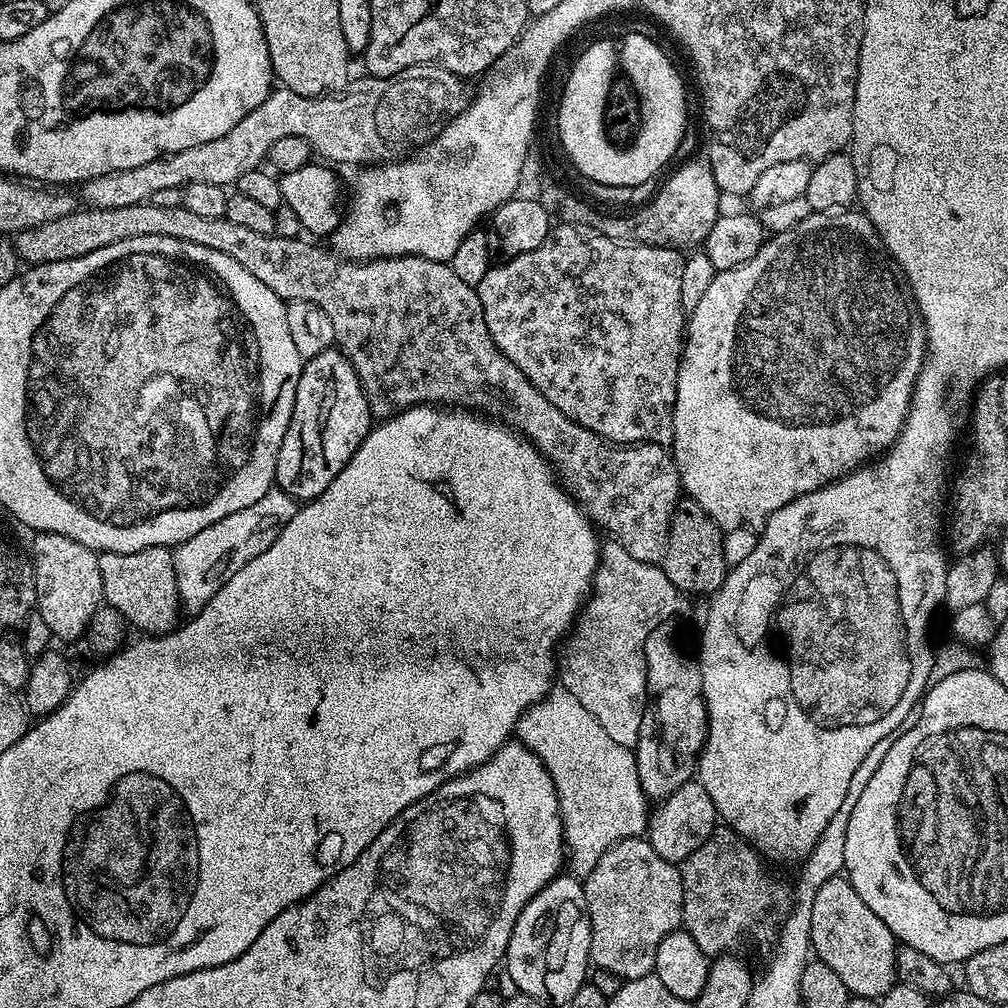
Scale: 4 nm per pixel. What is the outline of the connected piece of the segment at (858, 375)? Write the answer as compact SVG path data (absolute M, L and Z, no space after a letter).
M841 210L835 214L817 212L798 222L798 226L765 239L750 262L734 270L717 272L706 295L686 320L684 355L680 357L674 406L674 438L670 451L687 499L698 502L698 506L702 506L705 514L724 532L745 526L760 530L775 512L782 510L782 506L794 502L802 494L810 494L824 484L847 476L849 472L887 452L900 436L904 419L912 406L912 391L920 367L924 365L927 343L928 333L908 279L900 265L884 251L878 230L863 211Z

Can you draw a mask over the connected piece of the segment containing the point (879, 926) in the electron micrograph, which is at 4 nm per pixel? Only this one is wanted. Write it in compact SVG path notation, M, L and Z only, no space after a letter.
M843 875L835 876L818 890L818 894L814 894L814 911L810 913L810 938L815 959L830 966L830 970L842 978L842 983L851 995L877 999L897 983L898 941L886 922L882 922L882 918L878 918L878 914L874 914L874 910L870 910L862 898L858 898Z

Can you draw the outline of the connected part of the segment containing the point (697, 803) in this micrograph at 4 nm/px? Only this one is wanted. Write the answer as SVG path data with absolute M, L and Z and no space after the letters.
M689 782L678 786L674 794L659 801L651 809L646 839L661 858L666 858L666 862L679 866L686 858L690 858L690 854L694 854L694 850L698 850L698 846L702 846L702 842L706 842L706 838L710 838L710 834L717 827L716 807L710 794L706 794L700 783Z

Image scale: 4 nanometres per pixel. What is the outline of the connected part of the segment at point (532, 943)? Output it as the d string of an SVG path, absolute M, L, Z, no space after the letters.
M561 874L555 880L551 880L541 892L534 894L534 898L530 898L528 905L522 910L522 914L518 914L518 922L514 922L514 930L508 943L506 970L510 977L514 978L523 995L533 996L548 1006L552 1004L567 1006L574 998L574 994L578 994L578 990L589 979L588 955L591 937L592 927L588 917L584 885L575 875Z

